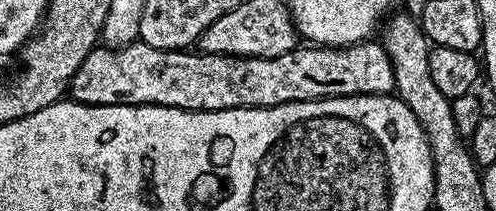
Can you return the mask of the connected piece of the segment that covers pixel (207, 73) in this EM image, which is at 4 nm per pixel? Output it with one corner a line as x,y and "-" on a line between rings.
369,38
361,44
342,48
297,46
278,58
219,56
199,50
162,50
149,44
127,44
121,48
97,46
72,79
71,99
77,104
157,104
163,108
181,108
187,112
217,112
231,108
269,108
295,100
321,100
327,96
389,95
396,87
394,66
383,43

